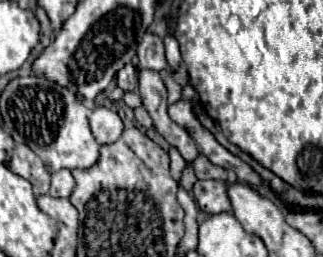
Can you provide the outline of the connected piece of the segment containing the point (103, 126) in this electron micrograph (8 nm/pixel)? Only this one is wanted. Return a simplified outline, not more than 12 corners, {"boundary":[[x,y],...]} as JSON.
{"boundary":[[108,107],[90,113],[90,129],[98,143],[114,143],[124,127]]}

